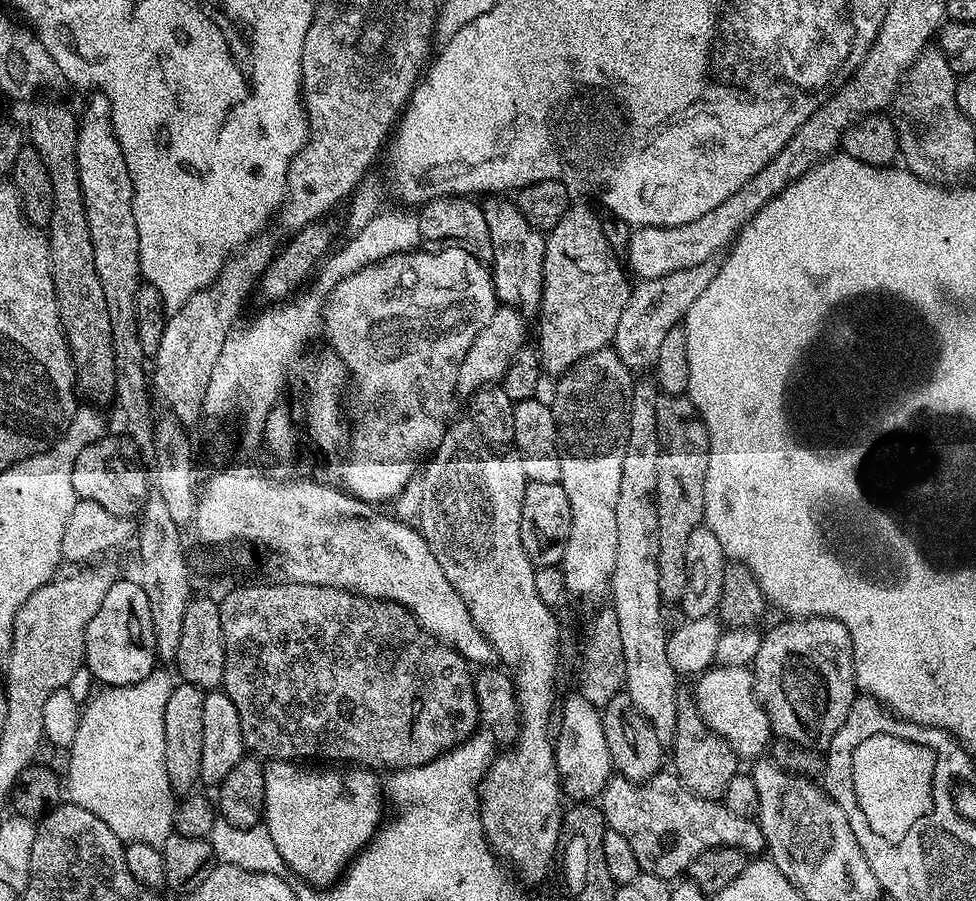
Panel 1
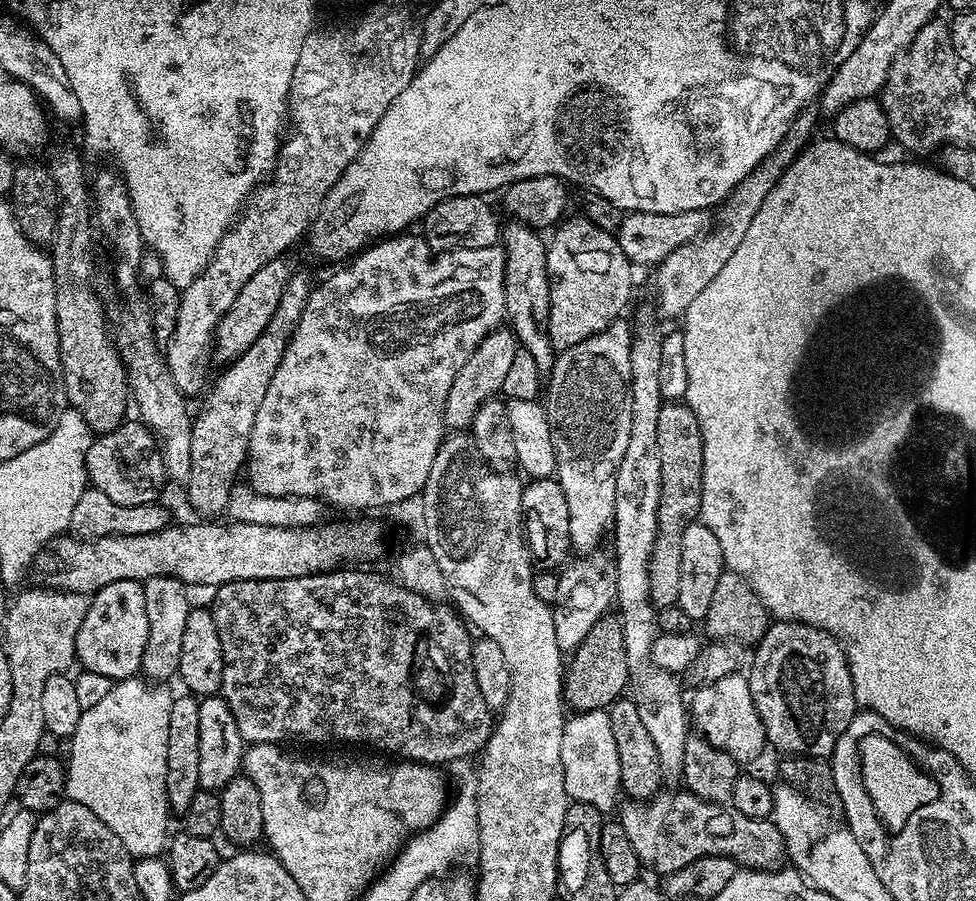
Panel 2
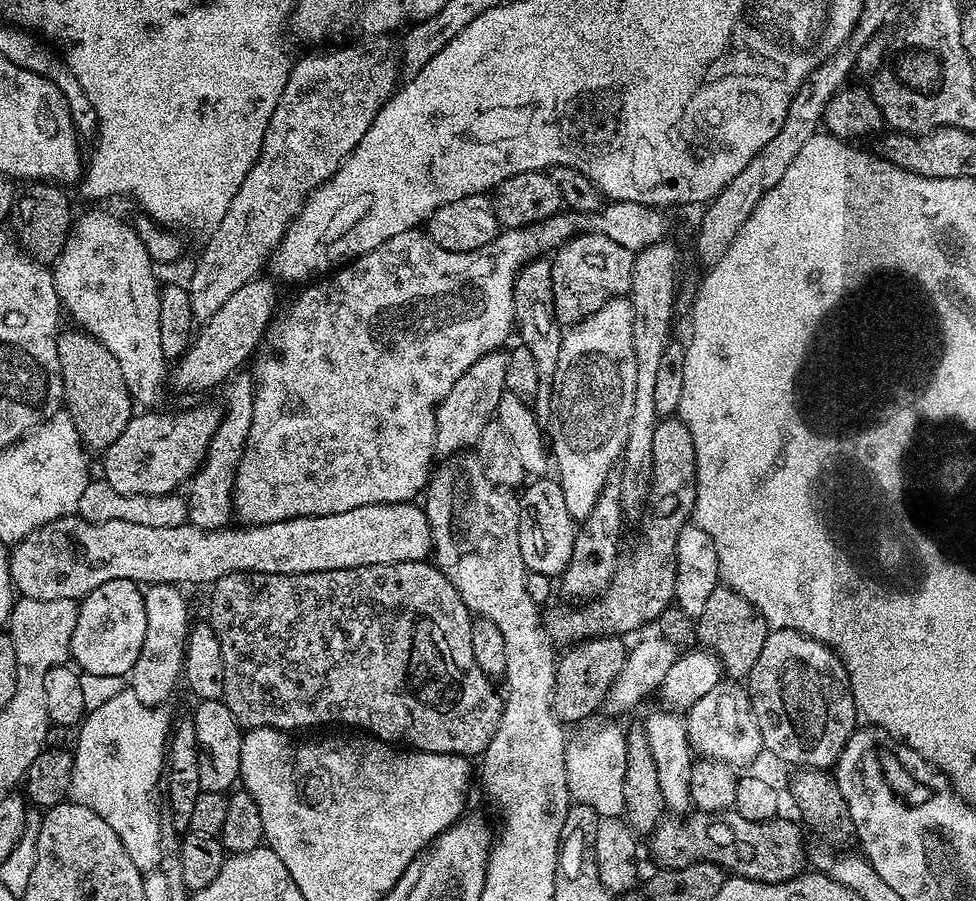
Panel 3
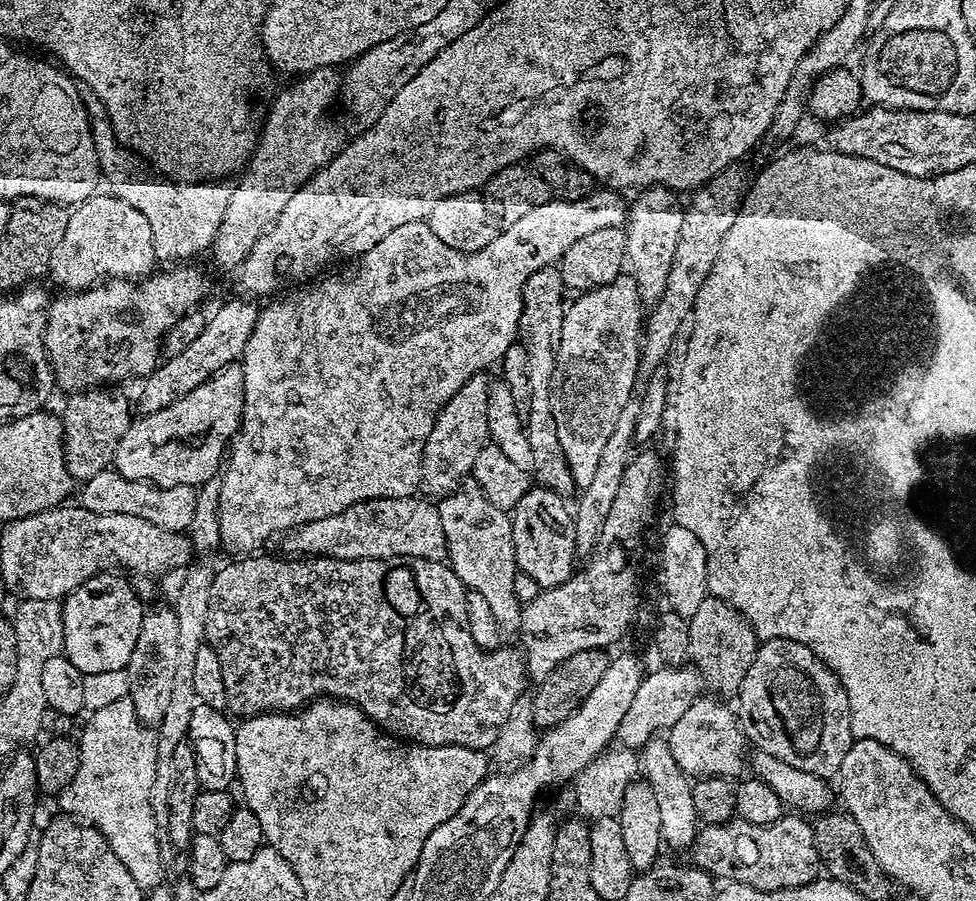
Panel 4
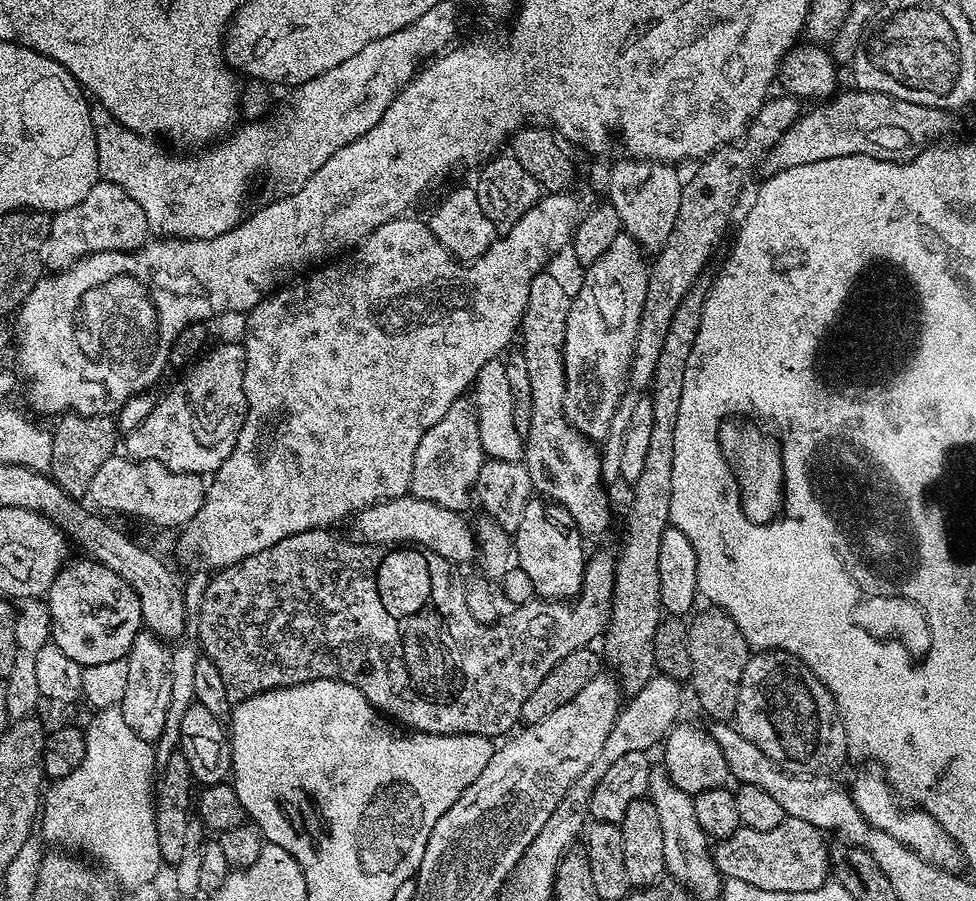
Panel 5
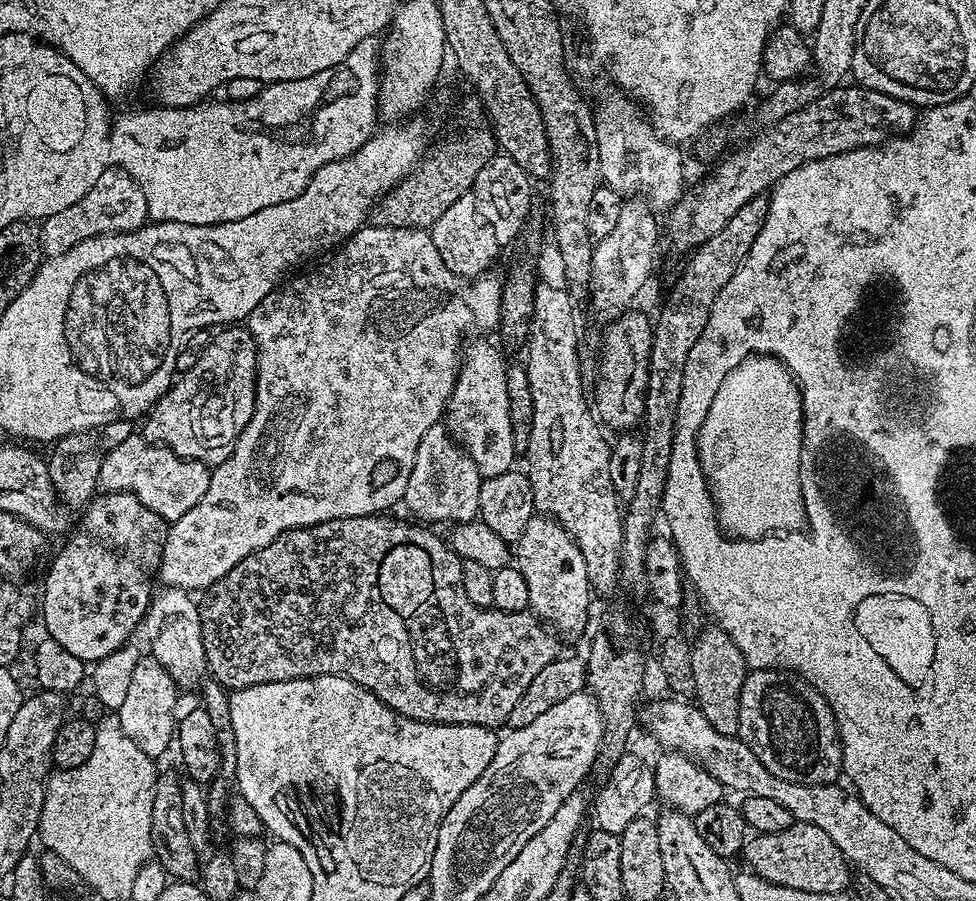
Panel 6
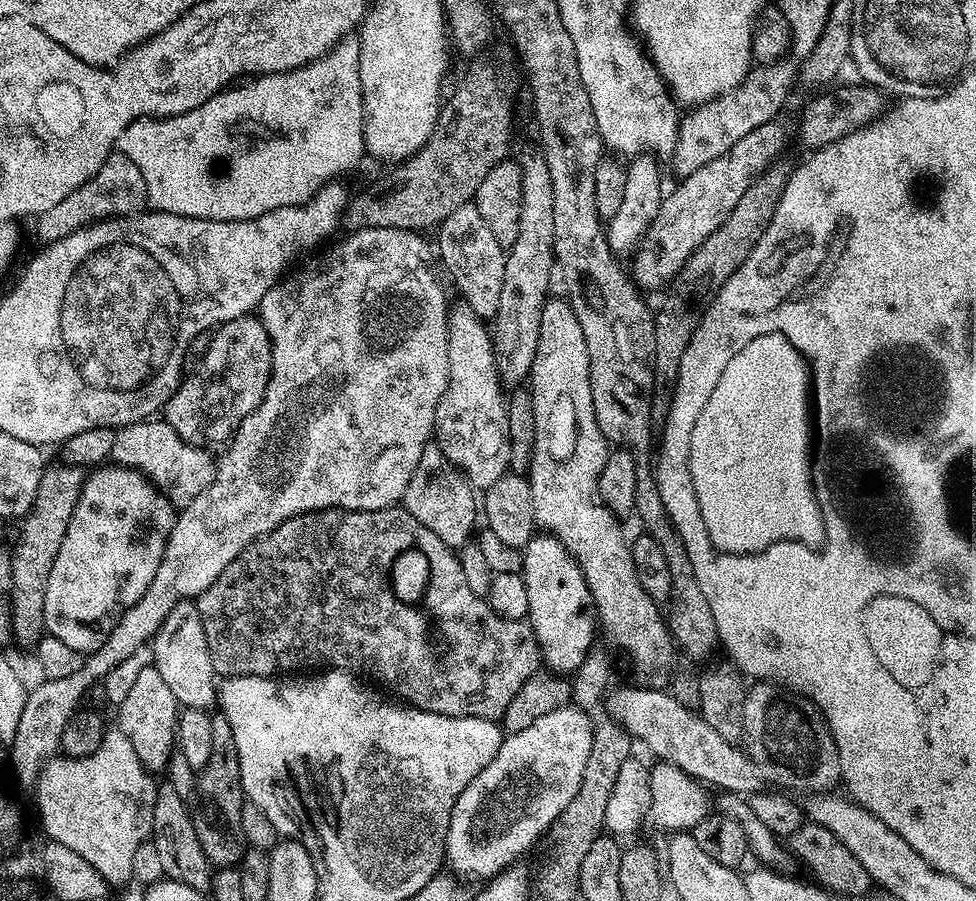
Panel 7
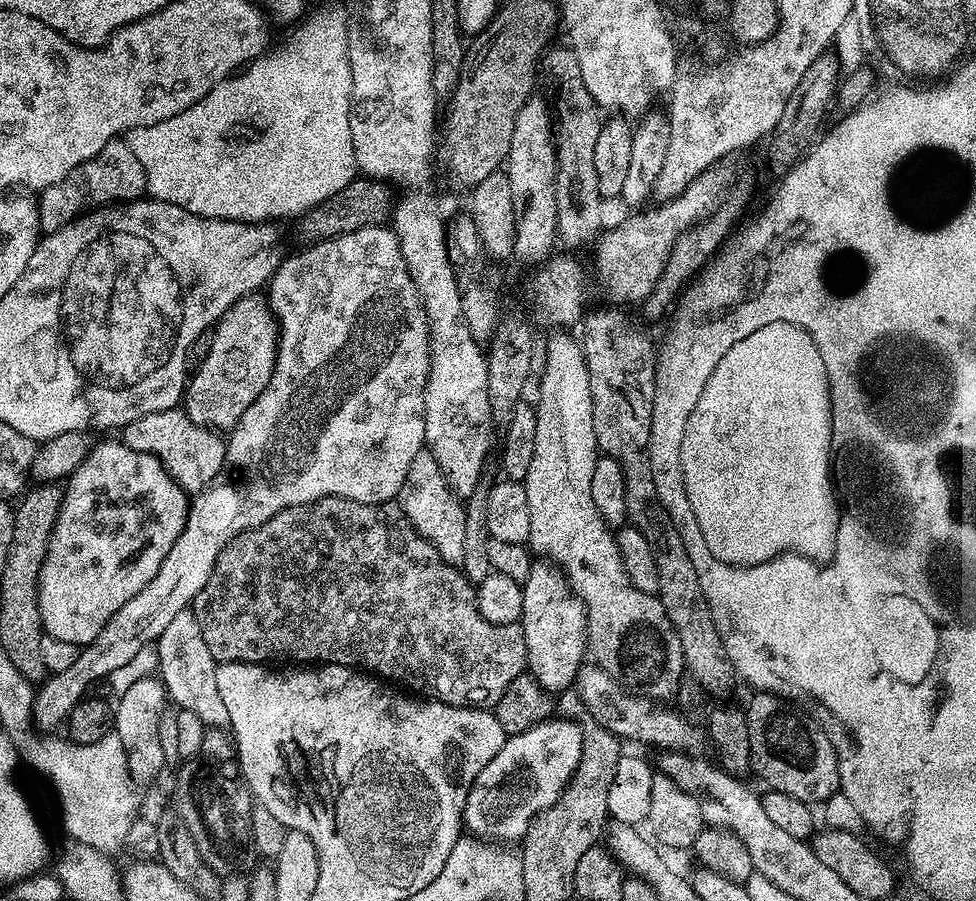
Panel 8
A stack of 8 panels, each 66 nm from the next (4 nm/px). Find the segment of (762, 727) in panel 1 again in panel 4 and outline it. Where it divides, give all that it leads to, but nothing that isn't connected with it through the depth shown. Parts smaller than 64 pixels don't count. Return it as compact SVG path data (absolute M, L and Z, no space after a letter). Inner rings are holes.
M701 695L699 700L692 703L690 710L686 710L686 714L682 714L682 718L678 718L678 722L674 722L674 726L666 733L668 745L672 747L678 766L682 766L682 770L689 778L705 776L736 778L741 775L739 772L743 768L745 771L744 730L737 713L733 709L731 712L723 703L727 704L715 695Z

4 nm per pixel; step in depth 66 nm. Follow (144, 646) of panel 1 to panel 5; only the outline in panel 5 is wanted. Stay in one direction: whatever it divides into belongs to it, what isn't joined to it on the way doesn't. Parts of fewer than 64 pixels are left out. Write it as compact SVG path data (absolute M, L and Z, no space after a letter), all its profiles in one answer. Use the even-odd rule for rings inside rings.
M73 559L71 562L65 563L64 569L50 586L46 603L52 619L51 643L56 644L58 650L62 650L62 654L74 658L74 662L78 662L83 667L90 667L127 657L134 638L142 631L144 619L138 594L127 582L118 574L114 574L114 570L102 566L97 560L83 559L76 561Z

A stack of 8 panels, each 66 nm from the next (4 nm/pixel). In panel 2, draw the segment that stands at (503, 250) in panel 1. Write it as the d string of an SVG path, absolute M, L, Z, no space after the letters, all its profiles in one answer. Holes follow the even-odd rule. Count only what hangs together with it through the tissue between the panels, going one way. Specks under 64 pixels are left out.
M508 222L502 228L502 247L504 250L504 310L507 323L513 332L516 333L516 339L519 347L525 348L534 362L538 362L541 370L551 369L552 363L557 358L557 353L550 342L548 333L548 315L550 314L550 282L548 281L548 267L546 258L548 250L546 240L537 229L529 228L527 224L519 222Z

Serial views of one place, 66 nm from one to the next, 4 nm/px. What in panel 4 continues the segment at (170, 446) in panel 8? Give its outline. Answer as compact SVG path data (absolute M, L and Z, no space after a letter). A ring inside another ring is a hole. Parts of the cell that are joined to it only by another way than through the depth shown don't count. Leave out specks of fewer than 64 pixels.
M109 470L83 481L81 488L79 507L98 514L134 514L134 518L146 518L146 522L154 522L162 530L184 532L194 516L197 489L190 484L157 488L146 480L128 480L122 473Z

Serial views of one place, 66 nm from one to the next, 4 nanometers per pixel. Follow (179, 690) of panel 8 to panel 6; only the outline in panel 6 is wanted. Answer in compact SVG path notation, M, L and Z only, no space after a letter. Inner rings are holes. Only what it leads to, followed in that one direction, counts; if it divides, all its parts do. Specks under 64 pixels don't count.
M161 587L159 591L153 595L148 606L148 613L144 615L142 621L143 631L148 631L148 640L152 643L150 655L163 666L166 670L166 674L170 674L170 678L175 682L177 689L180 690L192 687L192 689L195 689L197 685L205 679L206 673L208 672L206 650L204 649L204 643L202 642L200 605L195 599L192 601L192 596L193 593L187 588Z

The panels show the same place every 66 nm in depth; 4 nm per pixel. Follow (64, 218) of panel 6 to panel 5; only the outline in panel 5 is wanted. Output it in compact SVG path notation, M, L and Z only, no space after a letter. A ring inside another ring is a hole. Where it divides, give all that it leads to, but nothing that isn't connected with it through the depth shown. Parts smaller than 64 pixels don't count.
M100 178L78 206L70 206L51 217L49 238L42 247L44 267L55 274L92 252L131 252L145 243L149 236L150 229L146 214L142 214L142 206L138 206L122 186Z

